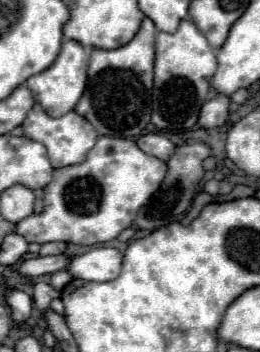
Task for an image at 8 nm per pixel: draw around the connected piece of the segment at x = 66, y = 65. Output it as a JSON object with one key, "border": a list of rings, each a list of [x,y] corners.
{"border":[[[65,41],[55,63],[49,69],[29,77],[27,87],[29,91],[33,91],[35,101],[43,107],[45,113],[49,113],[51,117],[61,117],[73,111],[75,105],[79,103],[87,83],[87,65],[89,65],[89,53],[85,51],[85,47],[81,47],[81,43],[77,41]]]}

